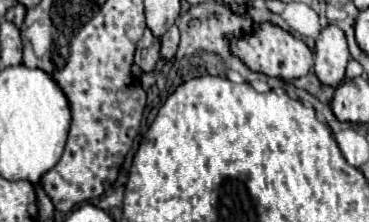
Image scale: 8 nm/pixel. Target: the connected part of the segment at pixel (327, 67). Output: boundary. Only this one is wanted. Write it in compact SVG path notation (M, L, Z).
M336 25L324 27L322 37L316 43L316 51L314 51L314 61L316 61L314 73L318 75L318 79L324 85L338 87L344 79L348 59L350 53L348 53L344 31Z

